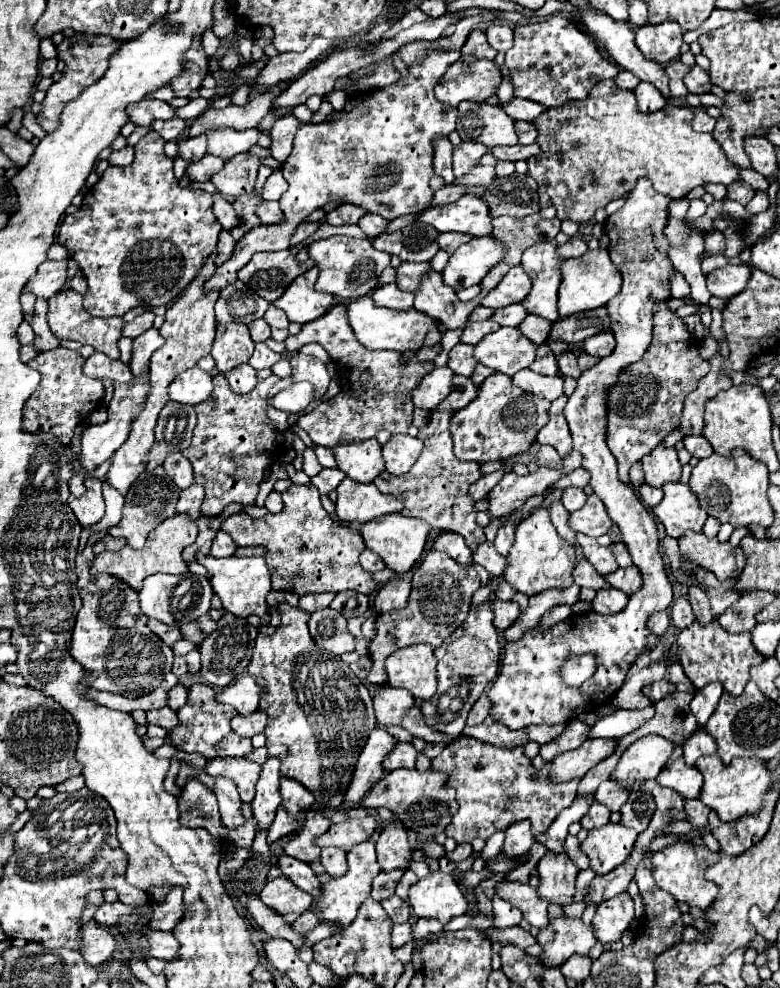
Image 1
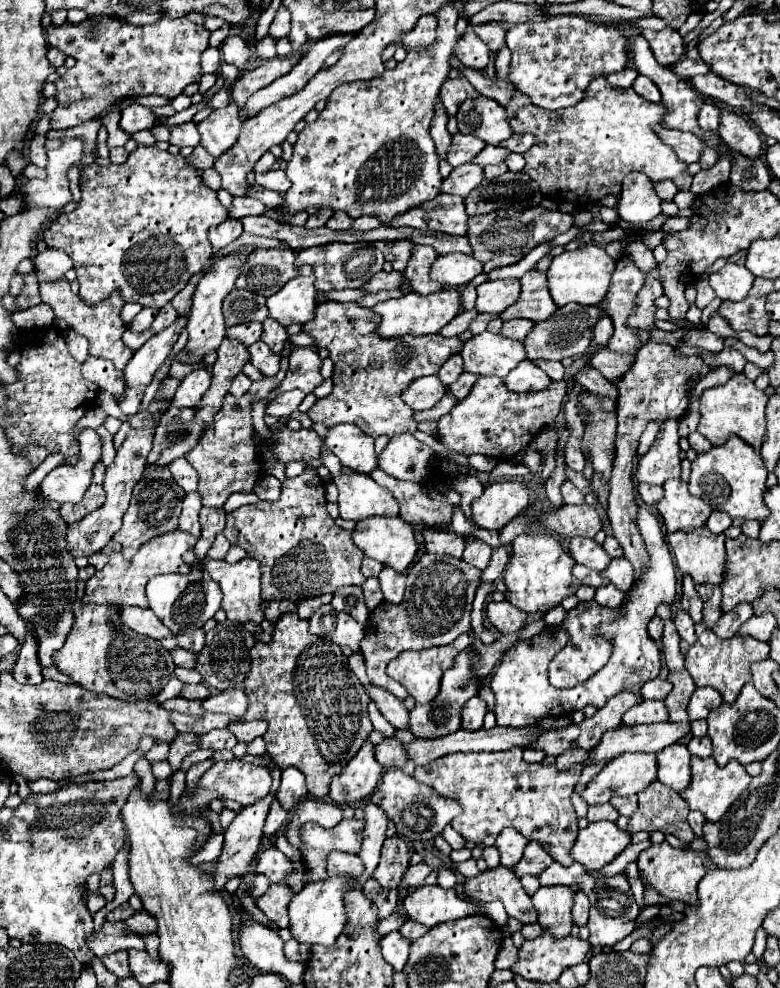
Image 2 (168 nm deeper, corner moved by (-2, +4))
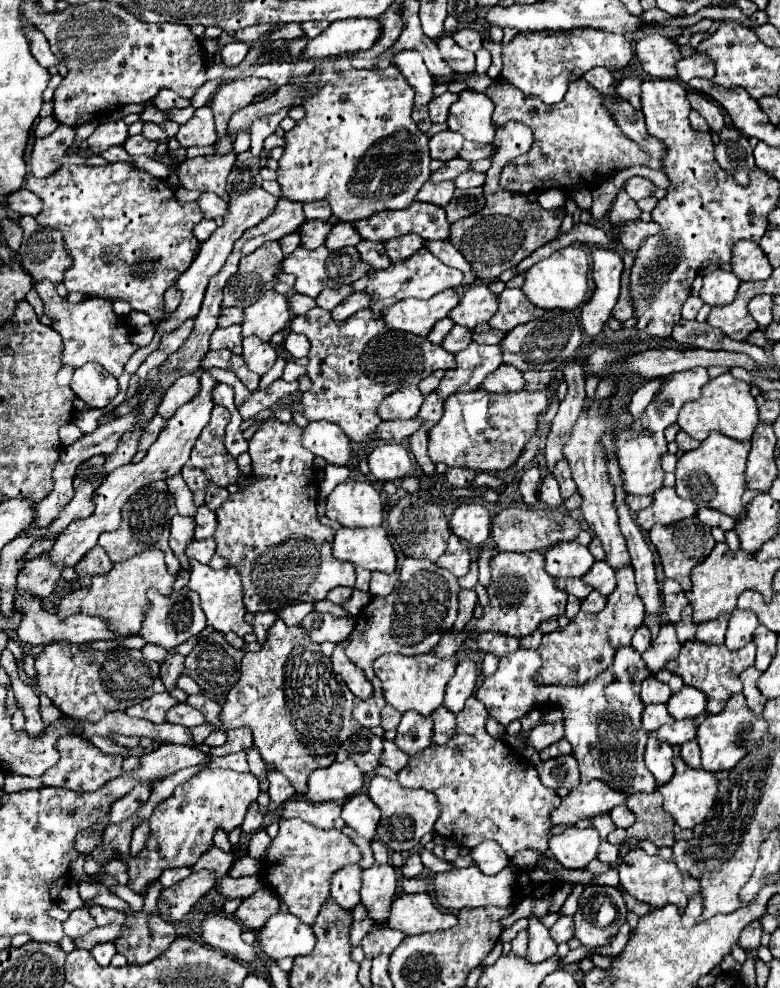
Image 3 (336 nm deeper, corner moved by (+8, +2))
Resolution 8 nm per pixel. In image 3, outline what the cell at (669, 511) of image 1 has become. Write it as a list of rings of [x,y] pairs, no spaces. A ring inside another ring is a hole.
[[[662,486],[654,492],[652,506],[638,512],[638,524],[644,530],[650,530],[654,524],[668,526],[678,520],[694,516],[696,510],[698,510],[698,506],[692,500],[684,500],[676,494],[674,488]]]

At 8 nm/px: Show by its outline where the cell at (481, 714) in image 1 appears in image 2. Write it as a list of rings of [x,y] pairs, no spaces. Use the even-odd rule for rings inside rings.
[[[478,696],[470,698],[466,702],[466,706],[462,706],[462,728],[464,730],[480,730],[482,722],[484,722],[484,714],[486,714],[486,706],[482,706],[482,700]]]

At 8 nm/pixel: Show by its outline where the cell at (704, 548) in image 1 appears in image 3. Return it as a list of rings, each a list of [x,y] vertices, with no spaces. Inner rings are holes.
[[[696,516],[692,518],[686,518],[686,520],[680,520],[672,526],[654,526],[650,530],[650,540],[652,544],[656,546],[658,554],[660,554],[660,560],[662,560],[662,566],[664,566],[664,576],[666,578],[674,578],[676,582],[680,582],[680,586],[684,590],[690,590],[692,582],[690,582],[690,572],[692,568],[696,568],[714,548],[714,538],[710,534],[710,528],[704,526]]]

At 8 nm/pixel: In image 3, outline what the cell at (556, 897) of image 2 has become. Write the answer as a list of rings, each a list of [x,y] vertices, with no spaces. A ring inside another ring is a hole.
[[[538,916],[528,918],[528,960],[530,962],[544,962],[548,956],[556,954],[556,942],[550,936],[550,930],[544,926],[544,922]]]

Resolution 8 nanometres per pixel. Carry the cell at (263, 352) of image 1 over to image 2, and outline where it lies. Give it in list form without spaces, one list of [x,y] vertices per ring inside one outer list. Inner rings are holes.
[[[264,342],[252,344],[248,352],[250,352],[250,362],[254,364],[254,368],[258,368],[264,376],[276,376],[276,372],[280,370],[280,356],[270,354]]]

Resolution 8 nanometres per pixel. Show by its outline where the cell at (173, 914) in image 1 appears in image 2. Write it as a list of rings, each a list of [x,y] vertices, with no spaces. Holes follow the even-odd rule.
[[[140,910],[134,914],[134,918],[126,920],[126,930],[128,934],[136,934],[136,936],[144,936],[156,930],[154,926],[154,918],[150,918],[150,914],[146,914],[146,910]]]

